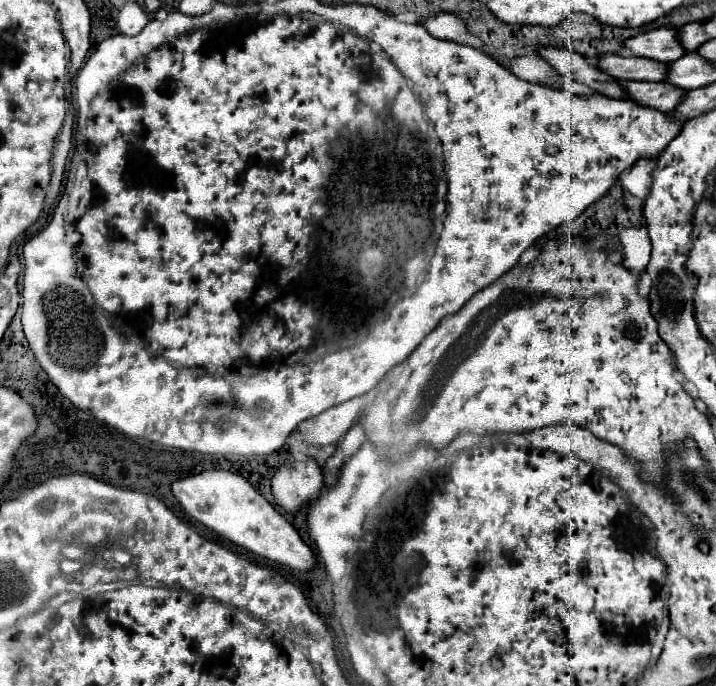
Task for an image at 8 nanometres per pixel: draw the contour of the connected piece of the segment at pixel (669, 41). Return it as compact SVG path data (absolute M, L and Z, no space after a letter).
M660 26L656 30L638 34L624 42L636 56L652 58L658 62L674 62L686 54L686 48L678 40L678 28Z

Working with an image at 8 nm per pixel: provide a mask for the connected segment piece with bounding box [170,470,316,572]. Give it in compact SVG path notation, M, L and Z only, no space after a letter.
M204 470L200 474L172 482L170 490L190 518L222 534L230 542L300 572L316 566L312 550L304 544L296 528L242 476L226 470Z

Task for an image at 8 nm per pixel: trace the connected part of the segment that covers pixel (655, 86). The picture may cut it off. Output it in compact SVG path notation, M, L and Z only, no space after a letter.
M626 82L624 88L634 102L658 108L660 112L674 112L686 94L682 88L668 82Z

